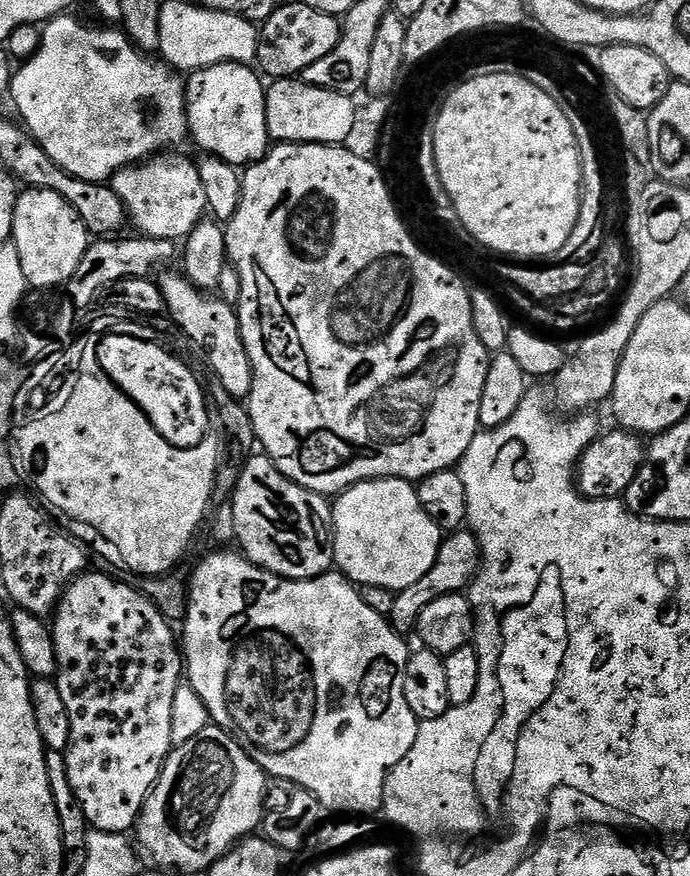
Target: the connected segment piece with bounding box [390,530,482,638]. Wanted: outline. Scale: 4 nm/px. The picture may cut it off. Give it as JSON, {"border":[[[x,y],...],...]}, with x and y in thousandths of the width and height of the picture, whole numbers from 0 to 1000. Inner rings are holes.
{"border":[[[661,605],[651,612],[655,613],[651,616],[648,613],[639,620],[635,637],[629,642],[629,646],[623,646],[622,653],[614,659],[606,660],[606,664],[600,664],[600,669],[588,669],[581,676],[574,677],[565,711],[578,726],[591,728],[601,723],[606,705],[612,701],[612,696],[617,696],[617,692],[623,692],[623,687],[642,680],[671,677],[690,661],[690,654],[696,652],[699,643],[696,620],[690,618],[690,612],[681,605]]]}

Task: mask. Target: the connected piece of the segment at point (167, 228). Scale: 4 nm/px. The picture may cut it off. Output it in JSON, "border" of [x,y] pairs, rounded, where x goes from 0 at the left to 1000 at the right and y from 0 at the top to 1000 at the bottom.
{"border":[[[228,176],[201,187],[190,187],[159,207],[196,264],[226,274],[265,275],[303,241],[299,212],[293,212],[286,184],[255,177],[261,176]]]}

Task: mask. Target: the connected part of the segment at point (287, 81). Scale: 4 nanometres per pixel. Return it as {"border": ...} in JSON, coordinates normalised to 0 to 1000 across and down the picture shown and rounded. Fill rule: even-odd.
{"border":[[[400,89],[387,97],[386,139],[393,159],[414,164],[497,166],[512,147],[517,120],[509,108],[441,95],[435,89]]]}

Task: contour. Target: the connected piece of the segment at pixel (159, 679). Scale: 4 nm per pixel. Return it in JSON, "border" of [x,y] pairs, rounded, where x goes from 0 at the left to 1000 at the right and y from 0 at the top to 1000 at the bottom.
{"border":[[[135,651],[123,652],[109,664],[101,668],[93,676],[93,682],[87,685],[86,692],[81,693],[78,700],[78,707],[74,709],[72,716],[77,726],[78,742],[83,744],[83,769],[78,775],[84,783],[84,792],[90,792],[90,801],[96,801],[96,815],[101,815],[101,847],[99,848],[99,857],[93,860],[93,869],[96,870],[96,879],[99,880],[99,892],[104,898],[104,904],[110,909],[110,913],[116,917],[116,925],[122,928],[122,935],[129,942],[141,950],[172,950],[175,952],[186,952],[199,944],[203,935],[203,928],[209,926],[209,918],[214,913],[214,908],[220,904],[220,898],[229,893],[232,881],[238,877],[238,872],[243,869],[243,861],[249,857],[252,850],[249,847],[249,825],[252,824],[252,795],[258,788],[258,783],[264,780],[264,773],[270,767],[270,759],[264,748],[262,736],[258,734],[258,726],[249,723],[251,713],[236,703],[217,686],[214,686],[207,676],[199,674],[196,670],[191,671],[186,667],[178,667],[174,662],[167,662],[162,658],[149,658],[145,653],[133,653]]]}

